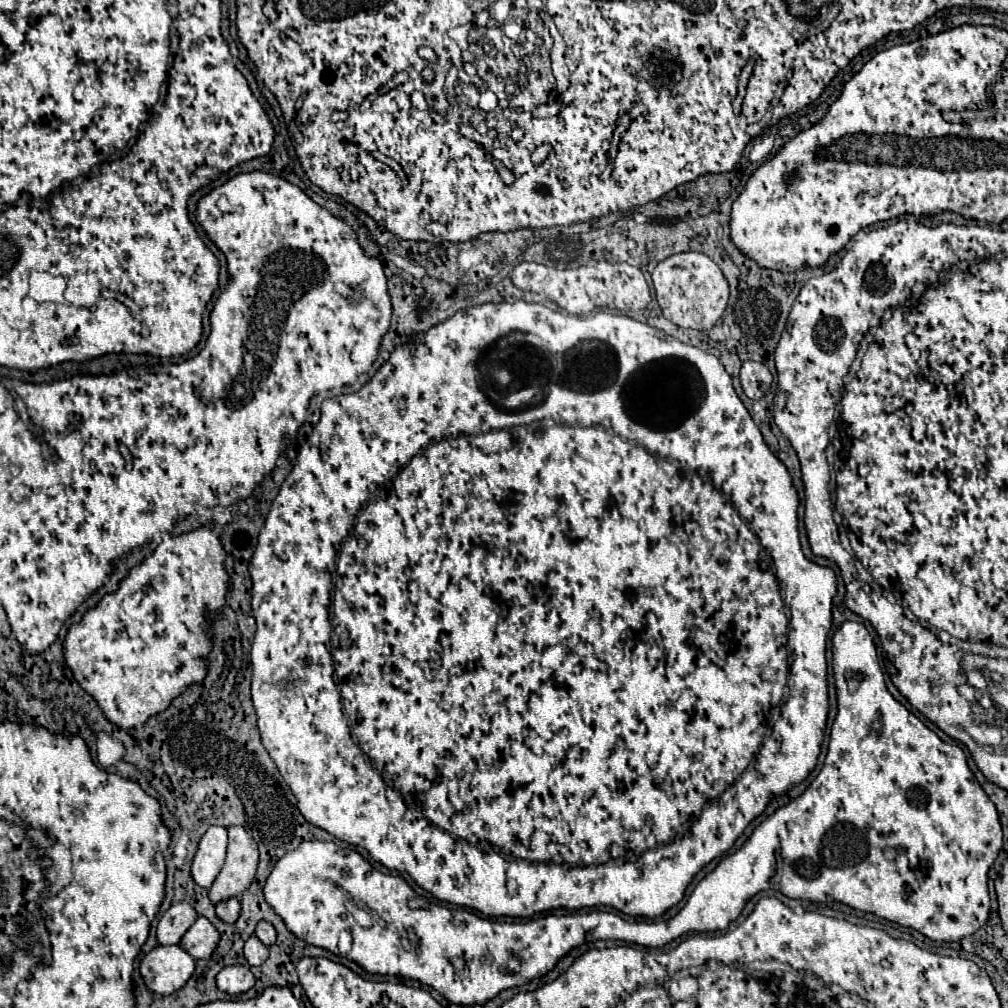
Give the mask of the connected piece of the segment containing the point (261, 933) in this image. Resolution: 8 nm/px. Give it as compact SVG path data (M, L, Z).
M261 920L261 922L257 924L255 936L257 936L265 946L271 946L271 944L275 942L275 938L277 938L277 932L275 932L275 928L273 928L273 924L271 924L271 922Z

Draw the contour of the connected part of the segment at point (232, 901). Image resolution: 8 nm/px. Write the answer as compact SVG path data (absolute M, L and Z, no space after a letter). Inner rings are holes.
M229 898L229 900L223 900L217 904L217 916L223 920L223 922L237 922L241 914L241 902L237 898Z

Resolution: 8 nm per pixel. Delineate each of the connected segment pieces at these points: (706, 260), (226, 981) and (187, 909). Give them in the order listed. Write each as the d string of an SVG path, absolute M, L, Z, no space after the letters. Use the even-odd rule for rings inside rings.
M681 252L669 256L655 266L651 278L655 282L655 294L663 316L673 324L693 330L711 330L723 318L729 298L729 284L709 256L701 252Z
M225 966L217 974L217 986L227 994L241 994L255 986L255 976L247 966Z
M175 902L159 920L157 940L159 944L179 944L183 934L199 918L195 908L189 902Z

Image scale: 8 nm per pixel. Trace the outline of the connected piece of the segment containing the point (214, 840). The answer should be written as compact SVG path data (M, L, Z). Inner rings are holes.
M211 826L201 838L191 866L193 880L201 888L211 888L213 880L217 878L225 862L225 854L227 854L227 828Z

